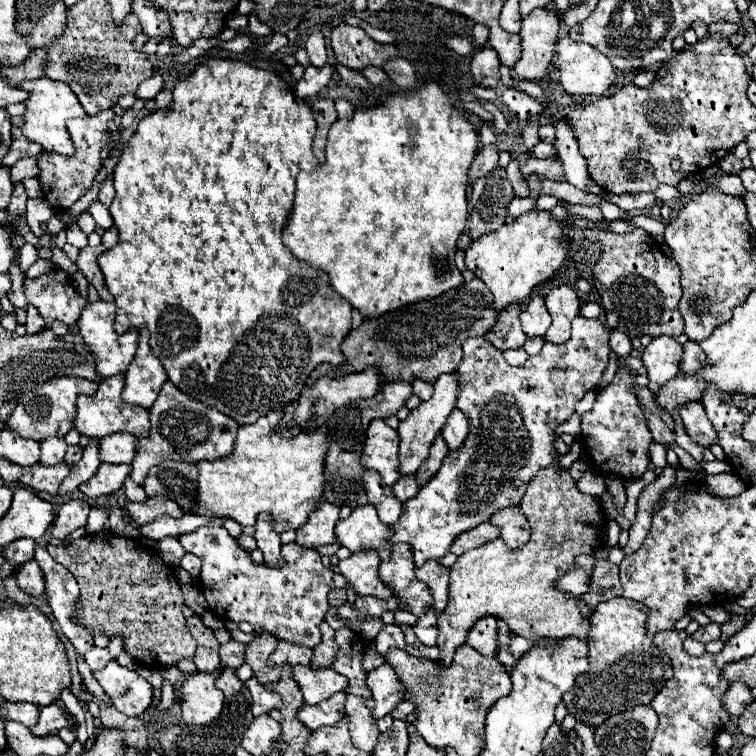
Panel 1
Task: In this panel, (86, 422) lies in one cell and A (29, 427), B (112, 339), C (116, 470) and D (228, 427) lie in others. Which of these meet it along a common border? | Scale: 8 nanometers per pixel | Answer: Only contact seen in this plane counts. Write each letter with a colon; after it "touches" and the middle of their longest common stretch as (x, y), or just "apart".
A: touches (76, 402)
B: touches (113, 375)
C: apart
D: touches (149, 425)

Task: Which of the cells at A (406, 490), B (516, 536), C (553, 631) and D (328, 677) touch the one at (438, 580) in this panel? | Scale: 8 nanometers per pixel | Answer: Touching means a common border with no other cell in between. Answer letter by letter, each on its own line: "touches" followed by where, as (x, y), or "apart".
A: apart
B: apart
C: touches (448, 593)
D: apart

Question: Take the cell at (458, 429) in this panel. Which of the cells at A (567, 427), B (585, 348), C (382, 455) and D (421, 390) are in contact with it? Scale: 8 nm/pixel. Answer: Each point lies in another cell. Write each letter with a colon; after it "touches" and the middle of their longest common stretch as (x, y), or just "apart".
A: apart
B: touches (468, 428)
C: apart
D: apart

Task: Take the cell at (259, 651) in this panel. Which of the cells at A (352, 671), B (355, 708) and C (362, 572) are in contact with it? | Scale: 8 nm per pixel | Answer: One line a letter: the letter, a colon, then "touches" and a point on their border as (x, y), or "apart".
A: apart
B: apart
C: apart

